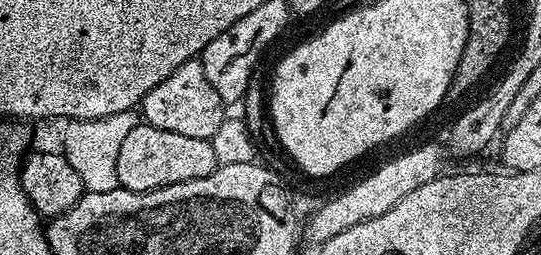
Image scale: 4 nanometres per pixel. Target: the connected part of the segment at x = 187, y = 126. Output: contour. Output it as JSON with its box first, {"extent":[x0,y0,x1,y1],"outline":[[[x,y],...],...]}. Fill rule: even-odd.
{"extent":[139,58,227,140],"outline":[[[200,58],[189,59],[167,81],[155,85],[151,93],[147,93],[139,104],[140,114],[144,122],[155,129],[167,129],[167,133],[183,133],[183,137],[199,137],[212,140],[219,125],[227,118],[227,104],[215,93],[211,81],[207,81],[207,73],[203,73]]]}

